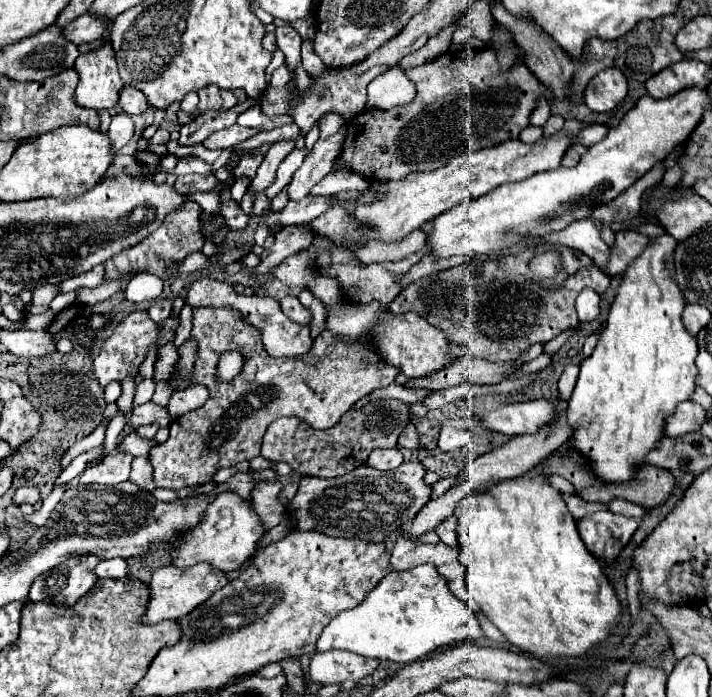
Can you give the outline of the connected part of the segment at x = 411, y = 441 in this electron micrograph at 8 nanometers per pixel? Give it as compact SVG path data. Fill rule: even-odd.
M409 422L403 428L403 432L399 434L399 446L401 448L409 448L409 450L417 450L419 448L419 434L417 434L413 422Z

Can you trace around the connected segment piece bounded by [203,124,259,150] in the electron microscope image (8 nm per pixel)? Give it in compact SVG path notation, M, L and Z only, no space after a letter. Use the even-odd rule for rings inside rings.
M233 124L231 128L225 128L225 130L219 130L215 134L211 134L203 146L209 148L209 150L223 150L223 148L231 148L231 146L237 146L241 144L243 140L255 136L259 130L255 128L243 128L239 124Z

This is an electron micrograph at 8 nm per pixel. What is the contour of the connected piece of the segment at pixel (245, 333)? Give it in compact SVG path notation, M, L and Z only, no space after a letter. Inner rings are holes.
M193 308L191 336L197 338L193 375L189 380L180 377L179 366L175 364L169 384L172 387L176 387L176 381L183 381L180 387L205 384L209 388L209 400L193 412L173 420L169 438L149 450L157 488L181 490L201 486L211 482L219 468L235 466L241 460L253 460L261 454L265 430L277 418L295 416L313 428L331 428L359 398L389 386L399 374L399 368L383 364L371 346L363 346L363 342L347 344L335 340L329 332L321 332L313 348L299 358L271 358L263 350L259 330L243 322L243 316L231 308ZM225 350L241 350L247 356L247 364L231 382L217 382L215 366L219 354Z

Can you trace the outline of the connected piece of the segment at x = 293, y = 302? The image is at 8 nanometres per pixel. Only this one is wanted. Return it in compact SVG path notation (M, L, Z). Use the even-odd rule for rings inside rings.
M287 296L281 300L281 310L285 312L285 316L289 320L297 320L303 326L309 326L311 322L311 312L305 310L305 306L295 298L295 296Z

